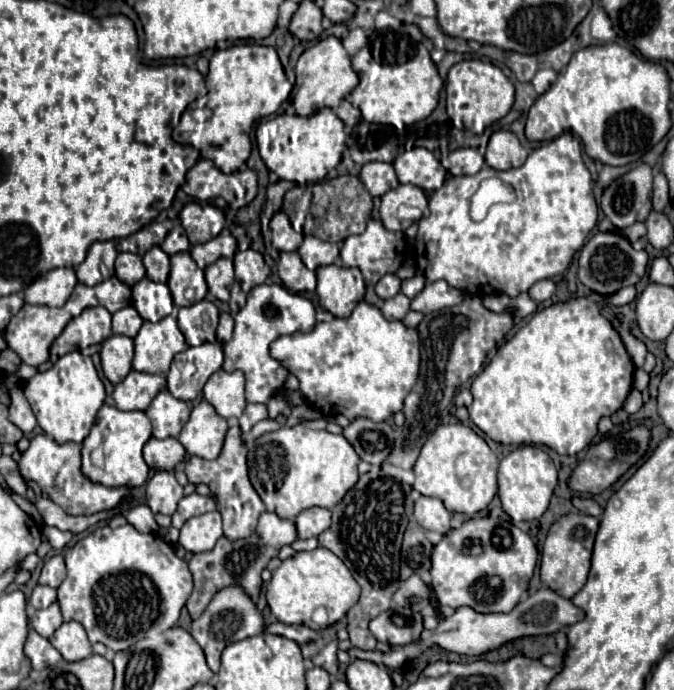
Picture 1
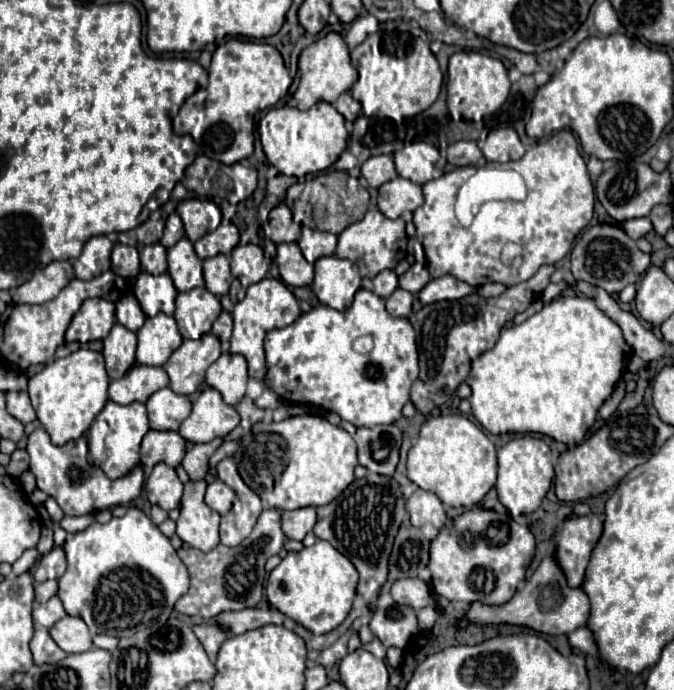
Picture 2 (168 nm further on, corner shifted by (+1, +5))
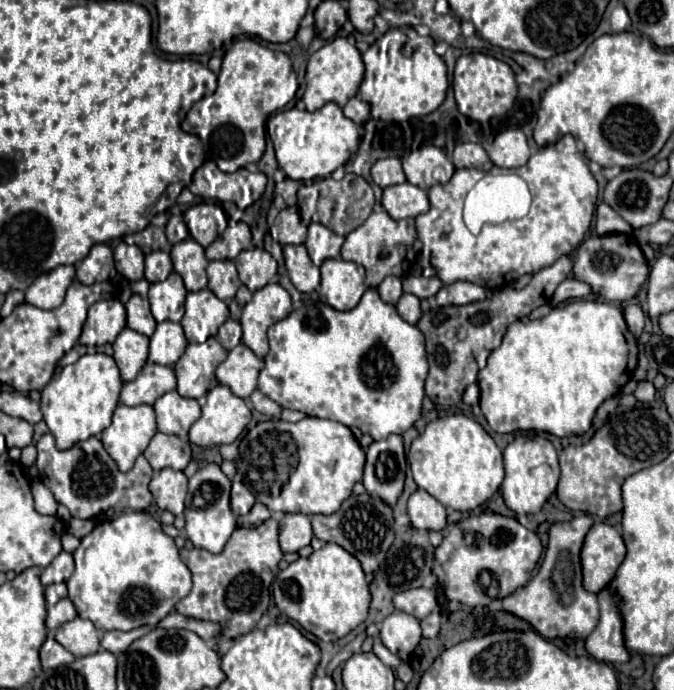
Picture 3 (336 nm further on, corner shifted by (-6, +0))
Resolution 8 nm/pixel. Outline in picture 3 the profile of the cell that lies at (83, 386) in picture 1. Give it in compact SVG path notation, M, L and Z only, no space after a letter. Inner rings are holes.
M85 354L76 363L66 365L60 371L60 375L54 377L44 387L42 403L40 403L44 421L56 439L56 447L70 449L78 441L102 433L112 421L112 413L118 405L120 389L122 389L120 371L110 355Z

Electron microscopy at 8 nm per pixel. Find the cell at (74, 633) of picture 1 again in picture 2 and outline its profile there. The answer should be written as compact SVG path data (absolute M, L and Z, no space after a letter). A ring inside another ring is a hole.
M65 616L61 618L51 630L51 638L55 644L65 650L67 654L77 654L77 652L87 652L91 644L91 634L87 630L87 624L81 618L75 616Z

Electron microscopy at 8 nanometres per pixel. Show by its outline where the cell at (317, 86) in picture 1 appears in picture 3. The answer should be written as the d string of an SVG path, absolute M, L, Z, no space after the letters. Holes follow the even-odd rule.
M353 35L347 37L336 37L334 41L326 43L322 49L318 49L306 69L306 93L304 93L304 103L308 111L316 111L328 101L334 101L336 105L344 107L348 99L352 99L360 87L362 75L364 75L364 63L360 57L360 51L356 49L356 41Z

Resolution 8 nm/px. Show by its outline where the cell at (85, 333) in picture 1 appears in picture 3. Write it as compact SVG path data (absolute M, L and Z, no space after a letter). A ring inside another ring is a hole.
M118 299L98 301L88 309L88 319L84 323L80 343L86 347L114 343L118 331L126 327L126 309Z

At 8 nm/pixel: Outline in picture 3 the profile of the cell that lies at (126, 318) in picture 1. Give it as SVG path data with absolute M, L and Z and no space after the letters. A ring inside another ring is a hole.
M132 295L130 301L126 303L126 313L128 313L128 327L142 333L142 335L152 335L156 329L156 319L150 313L148 299L140 295Z

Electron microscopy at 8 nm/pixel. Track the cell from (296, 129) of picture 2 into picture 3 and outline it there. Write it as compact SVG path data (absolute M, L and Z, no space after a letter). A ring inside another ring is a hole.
M328 103L322 109L308 113L300 109L278 111L270 117L270 125L274 129L274 149L280 169L296 181L310 181L318 177L328 177L334 169L344 165L352 153L358 149L358 131L354 121L344 117L342 109L336 103Z

